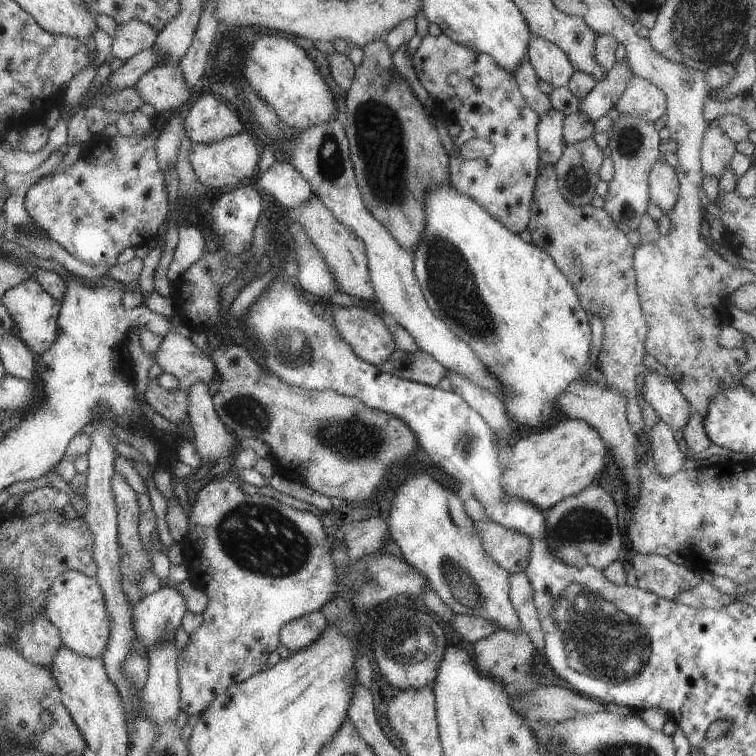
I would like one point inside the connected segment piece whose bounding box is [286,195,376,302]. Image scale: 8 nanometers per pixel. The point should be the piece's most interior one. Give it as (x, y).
(340, 247)

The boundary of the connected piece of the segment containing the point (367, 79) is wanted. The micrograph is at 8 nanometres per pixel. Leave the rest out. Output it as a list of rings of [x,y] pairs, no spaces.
[[[383,39],[369,42],[362,47],[362,60],[353,74],[353,82],[345,91],[345,113],[343,114],[344,133],[348,138],[349,158],[355,167],[356,185],[360,188],[361,198],[369,212],[382,223],[400,246],[410,253],[419,242],[421,230],[425,226],[423,198],[431,184],[448,184],[449,155],[441,146],[439,134],[431,117],[432,110],[425,108],[403,79],[391,76],[393,66],[389,62],[387,46]]]

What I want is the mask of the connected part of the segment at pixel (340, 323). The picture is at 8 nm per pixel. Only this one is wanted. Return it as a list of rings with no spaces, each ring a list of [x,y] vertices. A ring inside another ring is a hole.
[[[333,305],[331,318],[341,338],[352,347],[358,359],[379,367],[391,356],[393,336],[369,307]]]

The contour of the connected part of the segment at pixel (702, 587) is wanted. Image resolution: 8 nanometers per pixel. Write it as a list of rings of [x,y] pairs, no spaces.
[[[701,581],[695,588],[679,592],[674,600],[693,608],[719,610],[719,608],[731,604],[734,601],[734,597],[725,594],[722,590],[715,588],[708,582]]]

